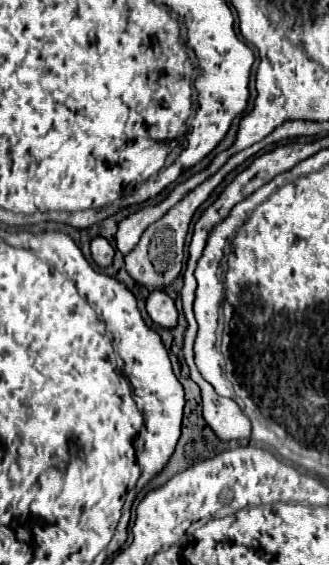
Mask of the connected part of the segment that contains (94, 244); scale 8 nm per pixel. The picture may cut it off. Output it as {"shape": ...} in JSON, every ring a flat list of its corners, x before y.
{"shape":[[95,237,91,241,91,257,99,267,109,267,113,263,113,255,115,255,115,251,107,239]]}

